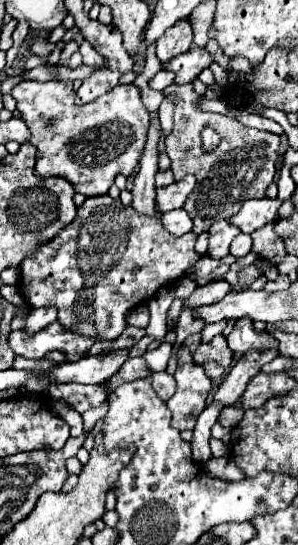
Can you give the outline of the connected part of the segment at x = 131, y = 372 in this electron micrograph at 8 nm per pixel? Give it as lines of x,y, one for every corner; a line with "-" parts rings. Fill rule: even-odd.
133,357
133,359
127,359
123,363
123,367
119,369
119,373
115,377
111,377
111,381
107,381
105,385
109,387
109,393
121,385
121,383
127,383
127,381
135,381
139,377
145,377
147,375
147,365
143,361
143,357

